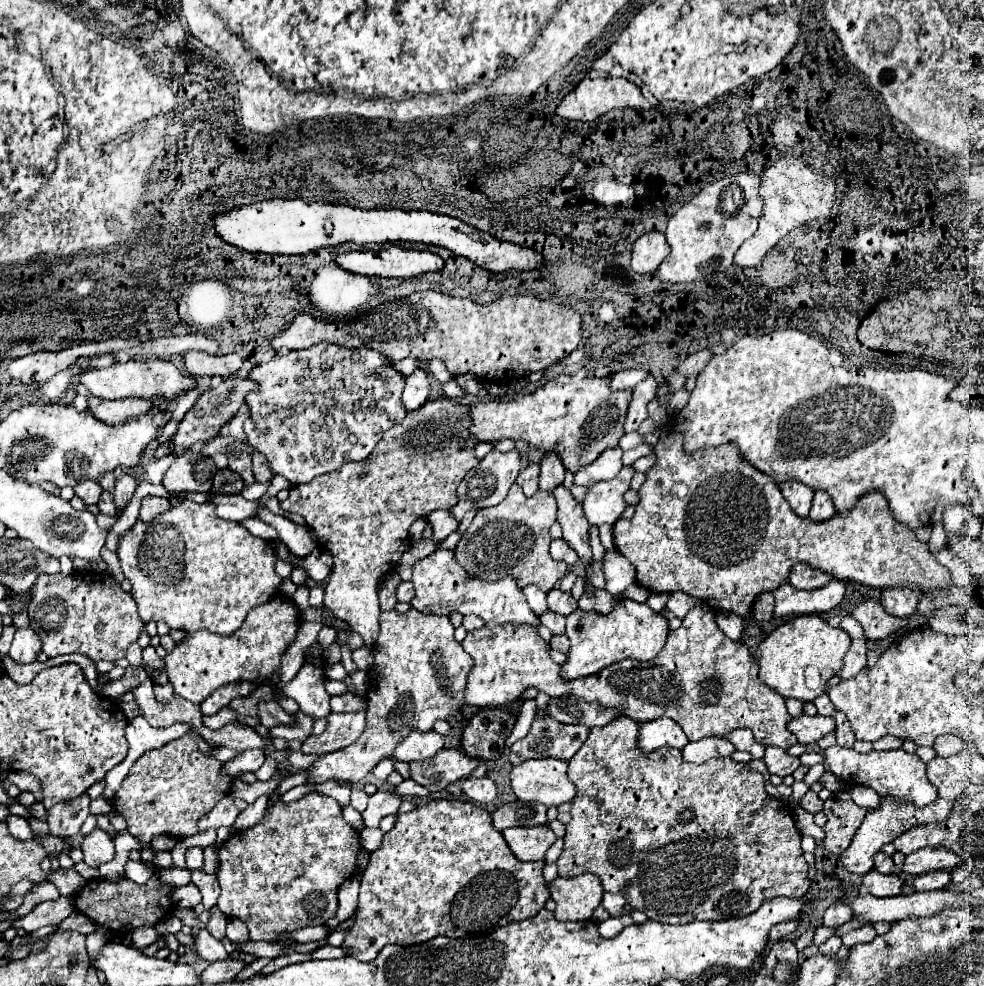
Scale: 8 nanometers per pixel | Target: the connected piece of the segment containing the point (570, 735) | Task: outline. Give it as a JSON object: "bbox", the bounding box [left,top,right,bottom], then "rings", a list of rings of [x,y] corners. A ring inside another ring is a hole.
{"bbox":[510,692,588,764],"rings":[[[542,692],[536,696],[536,714],[534,714],[534,720],[532,720],[532,726],[528,730],[528,734],[514,742],[512,748],[510,748],[510,762],[512,764],[522,764],[524,760],[530,760],[530,758],[560,758],[560,760],[570,760],[576,750],[584,744],[586,736],[588,736],[588,728],[582,728],[582,726],[568,726],[568,724],[560,724],[556,720],[552,720],[550,716],[542,716],[546,714],[544,708],[548,706],[550,697]]]}

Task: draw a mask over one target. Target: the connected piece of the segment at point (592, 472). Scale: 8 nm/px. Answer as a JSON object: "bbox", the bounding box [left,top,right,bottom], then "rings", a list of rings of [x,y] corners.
{"bbox":[574,448,622,486],"rings":[[[610,448],[606,452],[602,452],[592,464],[580,468],[574,474],[574,482],[578,486],[592,486],[600,480],[612,480],[612,476],[616,476],[622,468],[622,450],[620,448]]]}

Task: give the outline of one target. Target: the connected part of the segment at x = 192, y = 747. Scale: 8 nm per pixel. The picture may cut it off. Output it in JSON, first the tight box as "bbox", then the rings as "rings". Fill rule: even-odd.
{"bbox":[114,736,232,846],"rings":[[[182,736],[160,750],[142,754],[130,768],[120,790],[114,796],[114,810],[128,822],[128,832],[142,844],[150,846],[150,840],[158,834],[174,838],[186,838],[198,832],[198,818],[210,812],[228,792],[232,780],[220,778],[220,766],[216,758],[202,754],[190,736]]]}

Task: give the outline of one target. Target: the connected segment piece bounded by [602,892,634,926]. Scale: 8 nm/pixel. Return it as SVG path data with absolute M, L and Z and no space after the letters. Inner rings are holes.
M608 892L604 894L602 906L608 910L608 914L612 918L620 918L622 924L628 926L628 924L633 924L634 922L630 915L624 914L624 904L626 904L626 900L624 900L622 894L608 894Z

